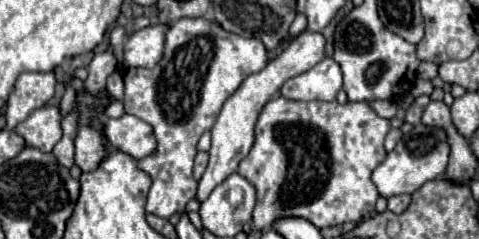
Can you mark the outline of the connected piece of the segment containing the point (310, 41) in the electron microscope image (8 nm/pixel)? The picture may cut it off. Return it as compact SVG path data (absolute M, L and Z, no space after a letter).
M302 32L288 48L284 48L284 52L280 56L276 56L274 60L270 60L266 64L264 70L248 76L240 88L234 92L234 96L230 96L218 118L216 124L212 128L212 148L210 148L210 160L208 160L208 168L202 174L200 182L198 182L198 190L196 190L196 200L204 202L208 198L208 194L214 190L214 186L218 186L220 182L224 182L232 172L238 170L238 164L242 158L248 156L252 144L254 144L254 126L258 120L260 110L264 108L264 104L282 88L282 84L288 78L294 78L310 68L314 68L320 60L324 60L324 38L318 32Z

